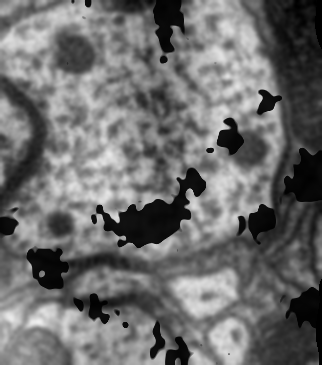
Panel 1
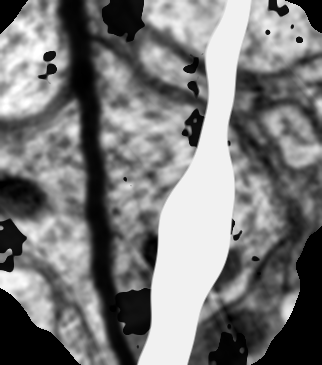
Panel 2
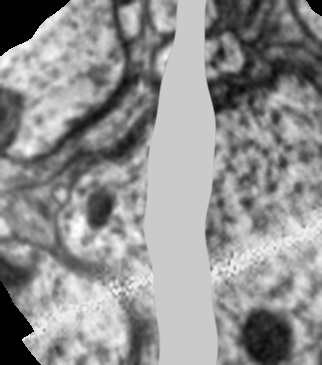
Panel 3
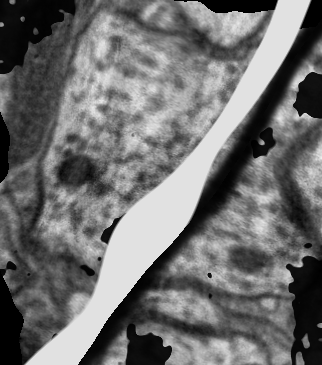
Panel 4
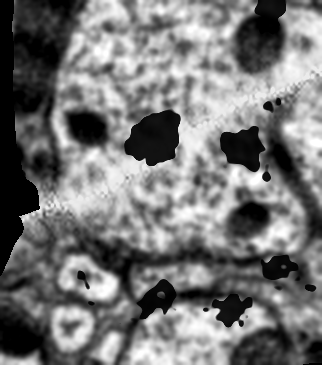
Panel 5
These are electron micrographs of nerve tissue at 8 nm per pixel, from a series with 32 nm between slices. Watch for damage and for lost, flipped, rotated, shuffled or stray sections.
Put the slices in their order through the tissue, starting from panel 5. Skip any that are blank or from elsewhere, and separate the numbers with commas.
5, 3, 2, 4, 1

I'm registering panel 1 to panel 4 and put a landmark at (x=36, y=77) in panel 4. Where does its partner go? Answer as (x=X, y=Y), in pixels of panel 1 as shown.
(x=303, y=57)

